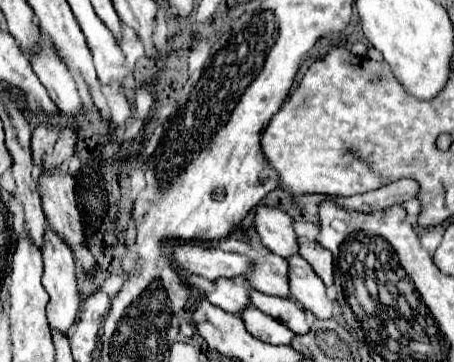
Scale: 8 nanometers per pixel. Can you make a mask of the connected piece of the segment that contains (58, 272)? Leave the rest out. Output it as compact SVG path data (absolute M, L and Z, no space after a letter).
M46 225L46 233L44 233L42 261L44 261L42 285L44 285L44 289L50 295L48 325L52 329L68 333L68 329L74 325L74 321L78 317L78 309L80 309L80 299L78 299L78 291L76 291L76 275L74 275L74 259L72 259L70 247L66 247L64 239L50 225Z

